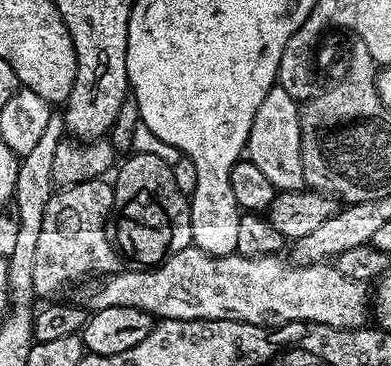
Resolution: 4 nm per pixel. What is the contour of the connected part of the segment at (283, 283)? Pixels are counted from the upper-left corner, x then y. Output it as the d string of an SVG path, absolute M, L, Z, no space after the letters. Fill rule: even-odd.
M189 246L181 250L178 254L174 254L173 256L169 256L167 260L162 264L152 266L144 266L139 270L132 270L136 272L127 272L127 270L121 270L119 272L113 272L107 278L101 279L99 281L100 284L96 289L92 292L92 305L93 309L98 308L109 308L110 306L130 306L131 308L137 308L138 310L142 310L143 312L148 312L153 318L159 318L160 320L237 320L238 322L242 322L243 324L263 324L265 326L279 326L282 324L292 324L296 320L300 320L303 324L325 324L326 326L330 326L331 328L362 328L365 327L369 323L370 320L370 288L365 281L355 280L354 278L346 278L346 274L338 274L338 270L331 263L325 262L323 264L311 264L310 266L302 266L301 264L293 264L291 262L285 262L283 264L283 259L280 256L259 256L258 258L246 258L245 256L231 255L231 256L211 256L210 254L206 254L202 249Z

